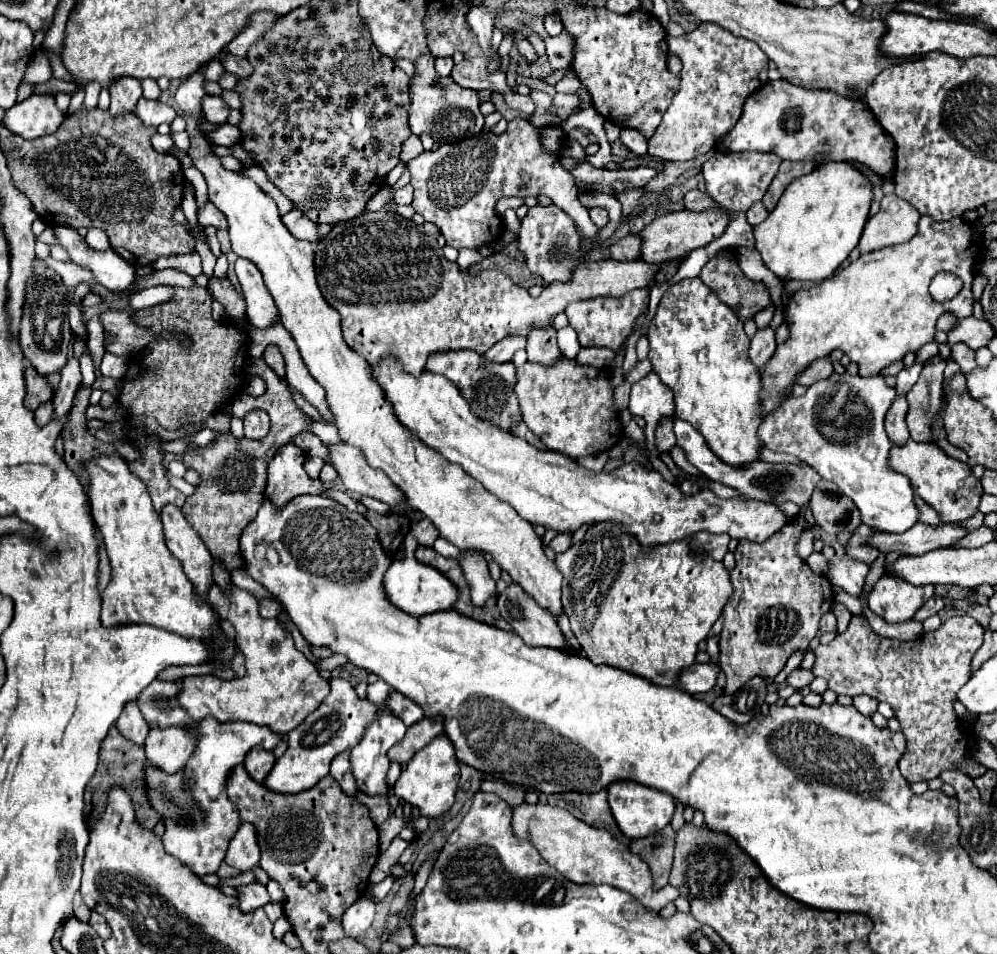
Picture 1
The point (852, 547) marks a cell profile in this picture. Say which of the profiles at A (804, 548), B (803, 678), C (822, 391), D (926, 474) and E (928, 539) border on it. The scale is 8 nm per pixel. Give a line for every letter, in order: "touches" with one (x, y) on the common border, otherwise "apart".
A: apart
B: apart
C: touches (869, 526)
D: apart
E: touches (872, 545)

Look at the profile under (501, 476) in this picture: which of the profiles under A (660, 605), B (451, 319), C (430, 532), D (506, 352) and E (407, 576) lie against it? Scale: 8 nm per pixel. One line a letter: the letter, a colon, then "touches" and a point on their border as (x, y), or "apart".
A: touches (636, 536)
B: touches (400, 366)
C: apart
D: apart
E: apart

